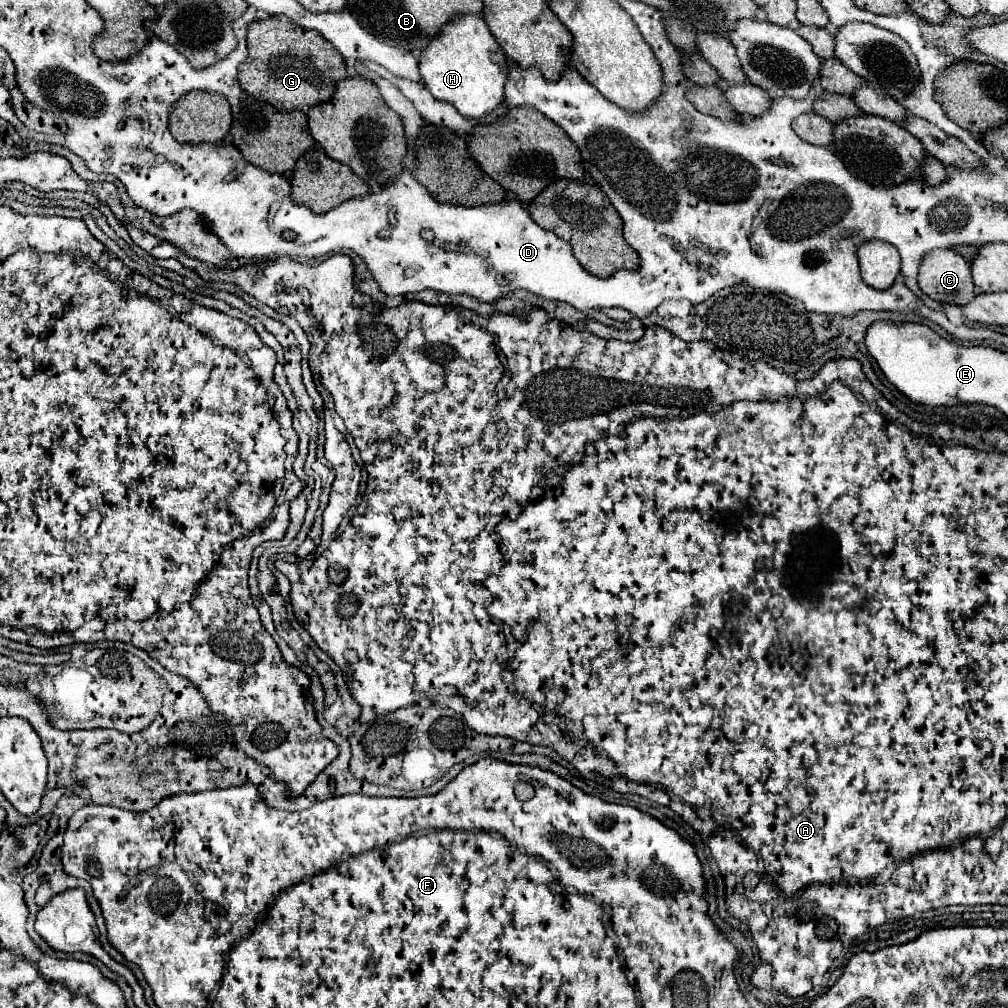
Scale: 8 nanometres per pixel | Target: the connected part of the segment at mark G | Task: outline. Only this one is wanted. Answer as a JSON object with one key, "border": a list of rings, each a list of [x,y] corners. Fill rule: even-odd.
{"border":[[[286,17],[254,21],[248,29],[248,59],[240,69],[240,87],[282,111],[302,109],[330,101],[336,85],[348,77],[342,55],[318,31],[308,31]]]}

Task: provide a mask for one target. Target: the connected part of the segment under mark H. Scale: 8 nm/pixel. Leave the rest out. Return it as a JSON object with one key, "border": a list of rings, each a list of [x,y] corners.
{"border":[[[456,17],[454,23],[446,25],[442,37],[436,37],[422,53],[420,75],[436,99],[454,105],[466,119],[480,119],[504,101],[508,59],[482,17]]]}

